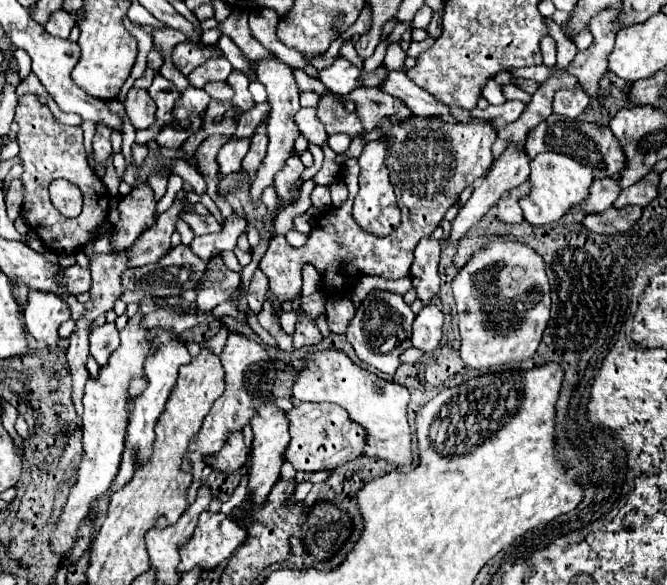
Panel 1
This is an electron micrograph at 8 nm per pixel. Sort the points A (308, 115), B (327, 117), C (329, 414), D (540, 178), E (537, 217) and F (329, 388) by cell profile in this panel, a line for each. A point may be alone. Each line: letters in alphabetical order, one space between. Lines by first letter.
A
B
C
D E
F

